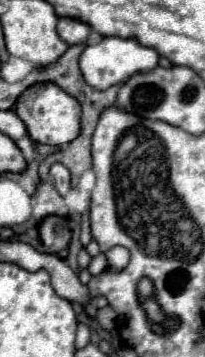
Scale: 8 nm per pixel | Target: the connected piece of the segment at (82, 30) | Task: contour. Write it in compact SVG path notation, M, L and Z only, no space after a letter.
M61 17L59 23L57 23L57 33L65 43L77 45L77 43L85 43L87 35L91 33L91 27L83 21L79 21L79 19Z

